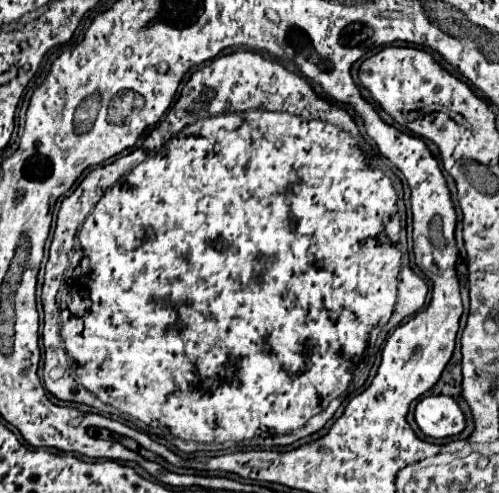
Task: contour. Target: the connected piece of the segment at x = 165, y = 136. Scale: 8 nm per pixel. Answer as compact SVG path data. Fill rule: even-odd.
M236 51L230 55L216 57L212 63L200 67L198 71L192 73L192 77L188 79L188 83L180 93L180 99L174 103L172 109L166 113L166 117L160 123L154 125L154 129L134 149L134 153L126 157L118 157L114 163L106 163L92 169L82 179L82 183L68 197L64 197L60 205L56 231L50 245L50 257L46 263L44 287L40 295L44 305L42 341L46 349L44 353L46 359L44 359L42 373L44 373L46 389L62 401L86 403L96 407L98 413L108 413L108 415L114 415L118 409L120 413L128 413L146 425L166 427L174 437L180 437L184 441L200 441L200 443L188 443L184 451L202 451L206 449L204 443L244 441L254 437L264 437L264 439L278 437L282 433L300 429L310 417L314 417L320 411L324 413L324 417L332 417L342 403L340 395L348 389L344 393L348 397L350 393L354 393L366 383L364 379L362 383L356 381L356 385L350 385L354 381L354 369L364 361L368 349L374 345L384 325L388 323L388 329L392 331L402 319L418 313L426 301L426 293L428 293L426 283L408 267L408 261L404 261L401 269L402 252L398 241L401 240L401 233L406 231L403 192L396 192L392 187L392 181L384 175L384 171L380 171L378 167L370 167L368 157L362 149L362 137L358 135L358 127L354 119L346 113L346 109L334 103L328 105L326 99L322 99L320 95L316 95L316 91L312 91L306 79L284 69L280 63L272 63L264 59L260 53ZM186 123L192 123L198 127L198 139L200 139L198 143L206 143L202 147L206 147L208 151L200 151L200 147L196 147L196 143L192 143L192 139L184 135ZM58 287L60 287L60 313L56 305Z

